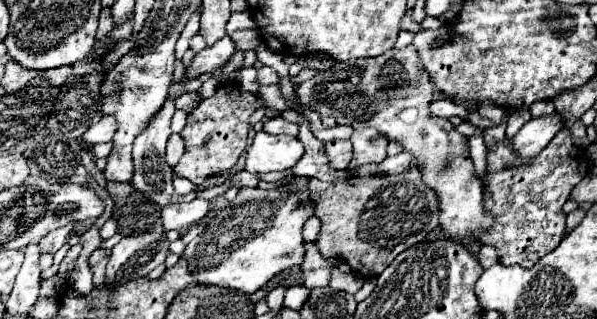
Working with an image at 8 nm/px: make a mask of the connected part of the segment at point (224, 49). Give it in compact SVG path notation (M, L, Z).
M229 36L217 40L213 46L207 46L199 54L195 54L191 66L187 68L187 76L193 78L203 72L215 72L223 68L229 62L229 58L233 56L233 52L235 52L235 44L231 42Z

